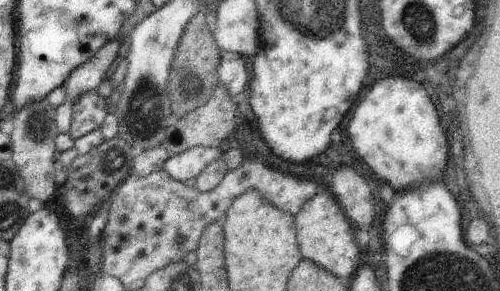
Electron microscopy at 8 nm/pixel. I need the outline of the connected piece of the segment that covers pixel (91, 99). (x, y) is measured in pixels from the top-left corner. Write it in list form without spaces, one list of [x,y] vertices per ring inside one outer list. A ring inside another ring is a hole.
[[[97,88],[79,96],[72,108],[72,122],[69,130],[71,138],[76,141],[99,129],[108,115],[107,104],[107,98],[103,98]]]

